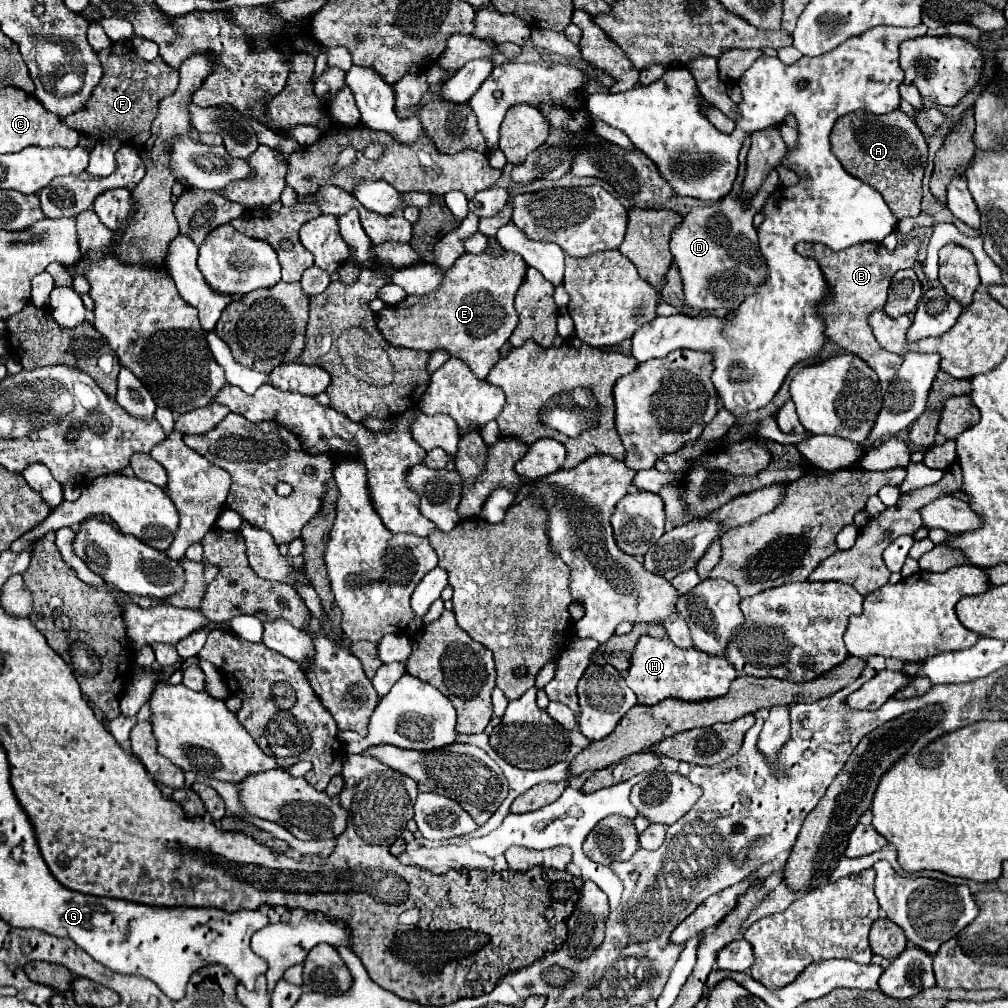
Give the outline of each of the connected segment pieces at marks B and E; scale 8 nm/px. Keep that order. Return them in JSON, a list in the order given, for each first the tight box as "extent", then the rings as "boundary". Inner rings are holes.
[{"extent":[801,238,921,382],"boundary":[[[909,238],[907,242],[901,242],[891,252],[879,242],[863,242],[841,252],[833,252],[829,248],[821,248],[815,244],[807,244],[805,252],[801,250],[803,256],[817,258],[821,268],[827,266],[827,274],[823,276],[829,284],[831,296],[823,304],[819,304],[821,306],[819,312],[825,322],[825,336],[831,342],[839,344],[841,348],[847,348],[849,352],[863,356],[863,360],[877,372],[881,382],[891,382],[897,376],[897,370],[901,368],[903,358],[899,354],[889,354],[877,344],[867,318],[871,312],[883,310],[885,300],[887,300],[887,288],[895,272],[899,272],[901,268],[905,270],[905,268],[919,266],[919,260],[917,260],[919,244],[921,244],[919,238]]]},{"extent":[377,248,527,378],"boundary":[[[491,248],[481,254],[463,254],[445,272],[437,290],[425,296],[407,296],[403,302],[387,306],[377,314],[377,326],[393,346],[425,352],[445,348],[451,356],[467,362],[477,376],[485,378],[499,362],[501,346],[519,324],[513,300],[527,268],[517,252],[505,248],[501,248],[501,256],[495,256]]]}]

